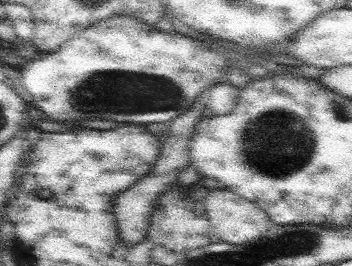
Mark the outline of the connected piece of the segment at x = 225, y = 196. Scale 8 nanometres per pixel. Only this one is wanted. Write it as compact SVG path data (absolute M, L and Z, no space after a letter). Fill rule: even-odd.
M210 189L205 201L205 213L211 223L213 234L217 234L219 239L232 244L242 244L259 239L269 228L269 215L263 211L256 203L239 195L236 191L223 189Z

